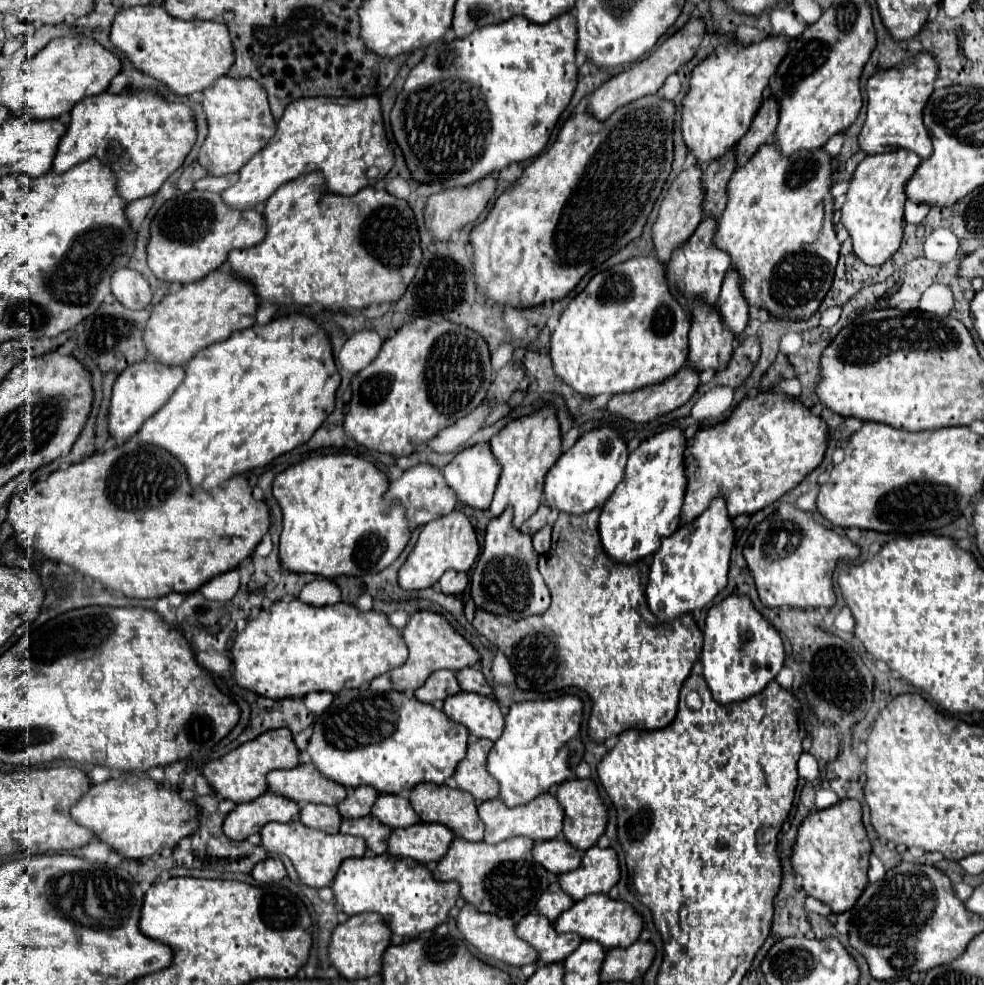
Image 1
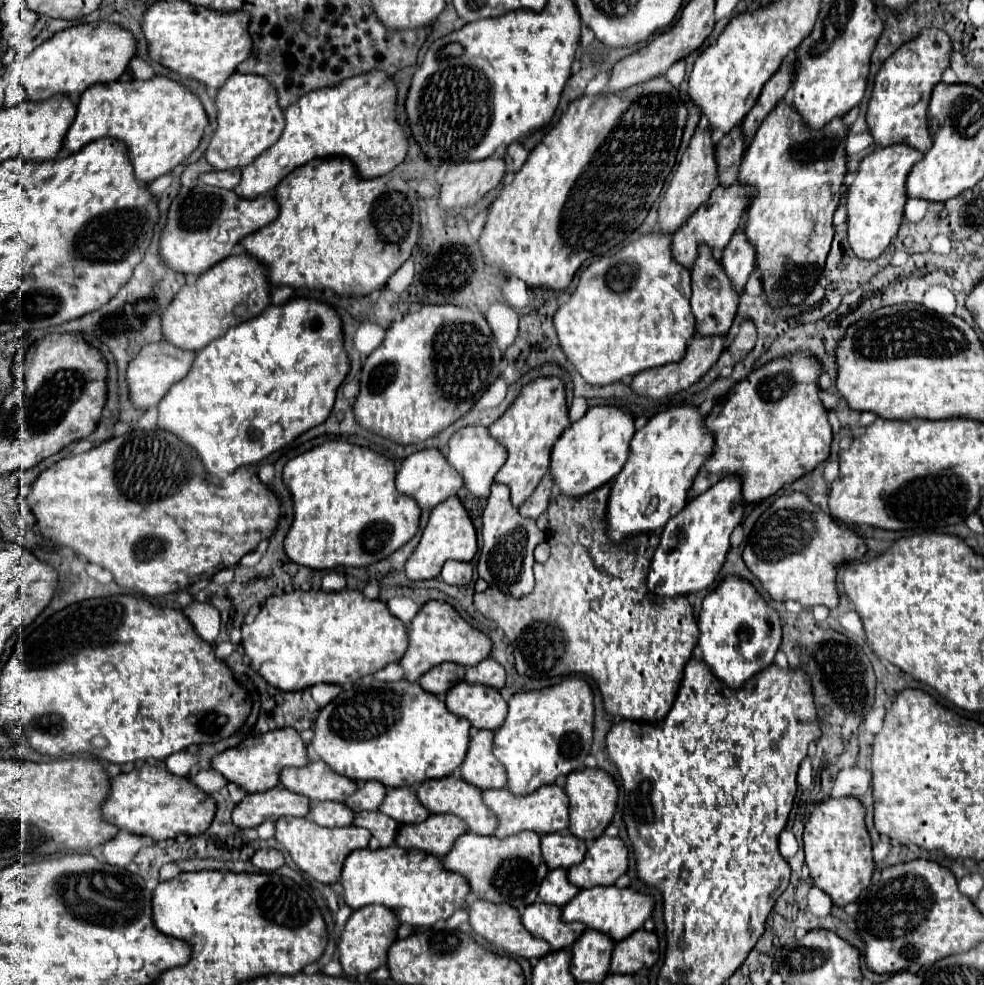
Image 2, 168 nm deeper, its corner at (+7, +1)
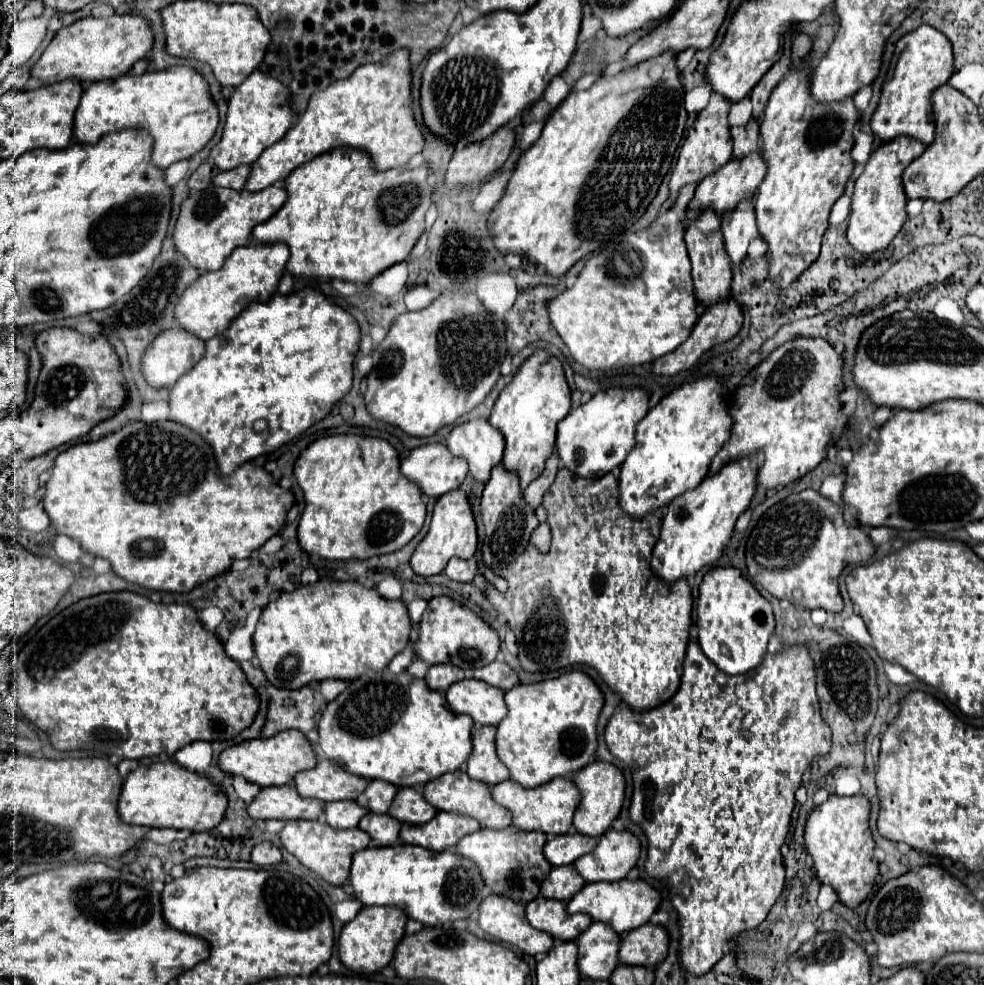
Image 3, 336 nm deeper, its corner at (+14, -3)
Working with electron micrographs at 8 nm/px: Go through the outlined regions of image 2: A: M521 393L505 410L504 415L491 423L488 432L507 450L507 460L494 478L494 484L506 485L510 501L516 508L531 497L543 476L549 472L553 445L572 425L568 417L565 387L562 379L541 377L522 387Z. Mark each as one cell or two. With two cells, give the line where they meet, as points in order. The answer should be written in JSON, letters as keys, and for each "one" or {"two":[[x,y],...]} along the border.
{"A":"one"}

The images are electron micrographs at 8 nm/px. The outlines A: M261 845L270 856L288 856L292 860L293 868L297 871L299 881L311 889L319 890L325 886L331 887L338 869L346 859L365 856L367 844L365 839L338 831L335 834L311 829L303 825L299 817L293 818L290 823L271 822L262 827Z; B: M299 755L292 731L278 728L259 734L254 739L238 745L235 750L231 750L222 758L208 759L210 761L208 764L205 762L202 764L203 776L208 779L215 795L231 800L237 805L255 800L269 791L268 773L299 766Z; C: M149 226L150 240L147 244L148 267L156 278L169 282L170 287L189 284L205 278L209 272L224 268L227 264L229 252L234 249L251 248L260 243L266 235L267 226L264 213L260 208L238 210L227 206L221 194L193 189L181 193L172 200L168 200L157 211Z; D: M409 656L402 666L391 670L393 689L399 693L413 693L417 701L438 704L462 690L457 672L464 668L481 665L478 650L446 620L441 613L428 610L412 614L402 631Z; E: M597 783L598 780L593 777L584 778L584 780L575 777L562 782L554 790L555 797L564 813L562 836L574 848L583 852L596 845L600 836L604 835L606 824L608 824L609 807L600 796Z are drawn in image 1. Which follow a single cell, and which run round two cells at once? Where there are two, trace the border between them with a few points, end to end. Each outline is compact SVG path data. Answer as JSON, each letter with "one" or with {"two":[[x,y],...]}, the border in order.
{"A":"one","B":"one","C":"one","D":{"two":[[456,673],[453,669],[437,669],[413,693]]},"E":"one"}

